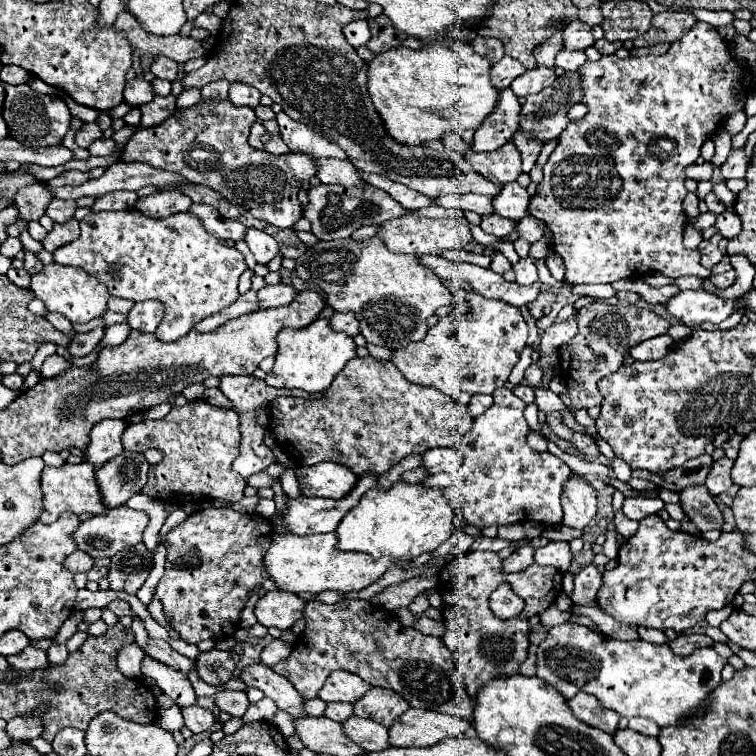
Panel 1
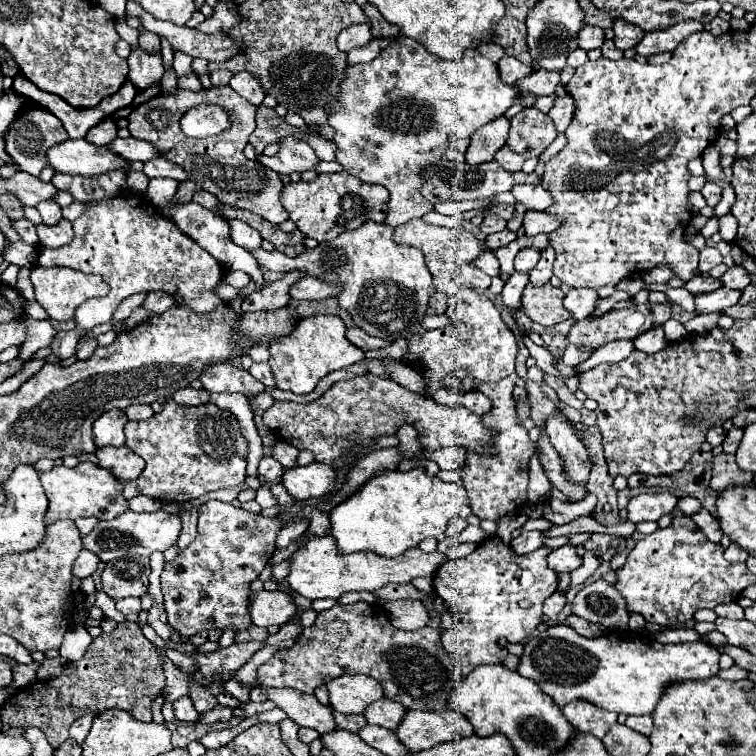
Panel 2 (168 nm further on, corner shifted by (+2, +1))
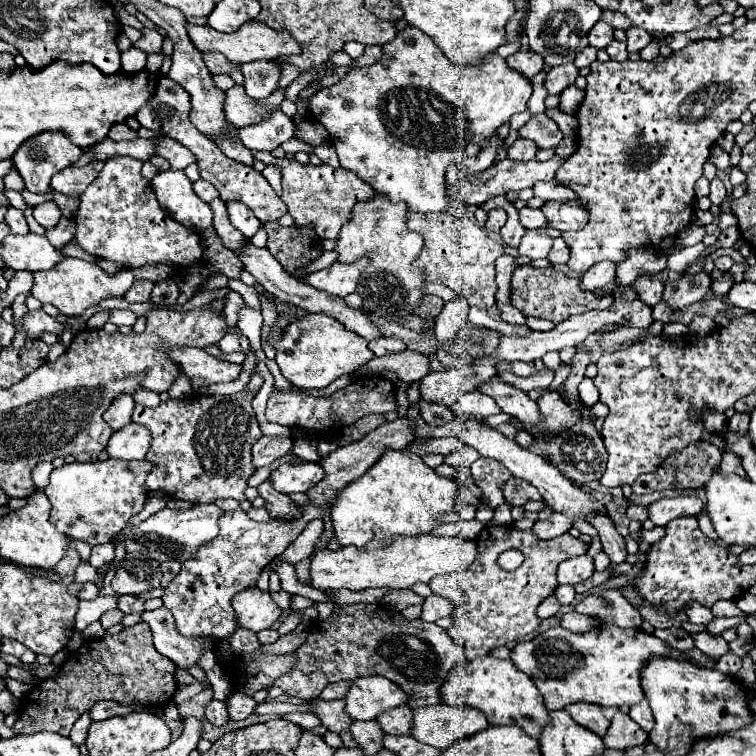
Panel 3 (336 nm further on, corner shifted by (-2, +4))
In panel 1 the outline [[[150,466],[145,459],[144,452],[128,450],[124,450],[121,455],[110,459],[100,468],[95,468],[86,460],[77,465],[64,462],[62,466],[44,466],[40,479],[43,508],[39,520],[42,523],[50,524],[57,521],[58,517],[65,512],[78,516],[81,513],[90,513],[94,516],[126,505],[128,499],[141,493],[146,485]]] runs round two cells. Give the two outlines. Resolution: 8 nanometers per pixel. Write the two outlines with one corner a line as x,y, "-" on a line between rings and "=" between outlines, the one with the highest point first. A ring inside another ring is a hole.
124,450
100,468
94,477
106,510
126,505
130,497
141,493
148,481
150,466
144,452
=
86,460
77,465
64,462
62,466
44,466
40,479
43,508
39,520
45,524
54,523
65,512
71,512
78,516
81,513
90,513
93,516
107,513
106,506
101,500
94,473
94,465
86,462

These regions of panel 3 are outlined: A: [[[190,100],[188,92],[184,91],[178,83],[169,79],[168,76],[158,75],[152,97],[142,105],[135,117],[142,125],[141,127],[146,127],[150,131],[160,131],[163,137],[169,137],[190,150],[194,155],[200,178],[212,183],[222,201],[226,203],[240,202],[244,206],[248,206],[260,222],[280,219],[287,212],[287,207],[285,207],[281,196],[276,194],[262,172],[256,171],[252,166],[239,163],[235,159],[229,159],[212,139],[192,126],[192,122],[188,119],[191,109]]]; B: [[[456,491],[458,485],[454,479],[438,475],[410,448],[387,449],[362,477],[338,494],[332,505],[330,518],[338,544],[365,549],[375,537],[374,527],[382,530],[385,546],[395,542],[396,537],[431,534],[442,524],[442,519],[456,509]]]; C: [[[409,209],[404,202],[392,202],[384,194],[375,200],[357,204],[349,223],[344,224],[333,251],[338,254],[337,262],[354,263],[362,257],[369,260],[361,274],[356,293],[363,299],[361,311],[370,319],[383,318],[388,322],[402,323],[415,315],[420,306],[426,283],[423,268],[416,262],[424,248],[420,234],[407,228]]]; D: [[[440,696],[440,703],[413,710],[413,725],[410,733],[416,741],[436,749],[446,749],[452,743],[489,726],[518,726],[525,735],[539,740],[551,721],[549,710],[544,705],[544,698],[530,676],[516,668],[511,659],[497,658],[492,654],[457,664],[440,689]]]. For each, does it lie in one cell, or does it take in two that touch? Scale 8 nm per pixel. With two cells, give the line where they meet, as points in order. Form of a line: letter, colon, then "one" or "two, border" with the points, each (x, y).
A: one
B: one
C: one
D: two, border (440, 702), (452, 705), (460, 704), (478, 709), (484, 715), (489, 725)

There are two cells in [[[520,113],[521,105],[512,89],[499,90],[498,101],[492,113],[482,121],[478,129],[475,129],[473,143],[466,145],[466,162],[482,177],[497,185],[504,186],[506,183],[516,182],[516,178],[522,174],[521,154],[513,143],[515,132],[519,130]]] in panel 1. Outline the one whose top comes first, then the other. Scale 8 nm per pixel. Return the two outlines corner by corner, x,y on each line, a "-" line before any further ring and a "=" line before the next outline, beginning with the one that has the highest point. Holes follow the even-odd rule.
512,89
499,90
498,101
492,113
482,121
478,129
475,129
473,150
497,151
507,141
513,140
515,132
519,130
520,113
521,105
=
513,140
507,141
497,151
477,152
473,150
472,144
466,146
466,162
492,183
504,186
516,182
516,178
522,174
521,154

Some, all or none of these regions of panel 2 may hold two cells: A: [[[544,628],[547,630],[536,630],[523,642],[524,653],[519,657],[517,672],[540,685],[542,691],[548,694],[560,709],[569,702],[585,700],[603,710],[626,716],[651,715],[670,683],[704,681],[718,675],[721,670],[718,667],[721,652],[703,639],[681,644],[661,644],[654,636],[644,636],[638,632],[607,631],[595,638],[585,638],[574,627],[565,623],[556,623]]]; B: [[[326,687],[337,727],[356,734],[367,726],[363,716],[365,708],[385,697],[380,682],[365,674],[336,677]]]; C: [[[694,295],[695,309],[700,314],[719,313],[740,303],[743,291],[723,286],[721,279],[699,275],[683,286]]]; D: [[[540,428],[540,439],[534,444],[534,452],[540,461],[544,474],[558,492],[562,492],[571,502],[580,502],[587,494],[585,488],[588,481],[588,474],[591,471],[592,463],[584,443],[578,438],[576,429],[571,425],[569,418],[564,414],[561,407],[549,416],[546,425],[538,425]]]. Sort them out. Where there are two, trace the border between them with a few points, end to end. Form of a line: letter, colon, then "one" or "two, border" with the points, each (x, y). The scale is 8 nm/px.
A: one
B: two, border (333, 711), (336, 710), (347, 714), (362, 714)
C: two, border (722, 286), (708, 292), (694, 296)
D: two, border (545, 425), (545, 434), (563, 461), (564, 473), (577, 484), (584, 486)

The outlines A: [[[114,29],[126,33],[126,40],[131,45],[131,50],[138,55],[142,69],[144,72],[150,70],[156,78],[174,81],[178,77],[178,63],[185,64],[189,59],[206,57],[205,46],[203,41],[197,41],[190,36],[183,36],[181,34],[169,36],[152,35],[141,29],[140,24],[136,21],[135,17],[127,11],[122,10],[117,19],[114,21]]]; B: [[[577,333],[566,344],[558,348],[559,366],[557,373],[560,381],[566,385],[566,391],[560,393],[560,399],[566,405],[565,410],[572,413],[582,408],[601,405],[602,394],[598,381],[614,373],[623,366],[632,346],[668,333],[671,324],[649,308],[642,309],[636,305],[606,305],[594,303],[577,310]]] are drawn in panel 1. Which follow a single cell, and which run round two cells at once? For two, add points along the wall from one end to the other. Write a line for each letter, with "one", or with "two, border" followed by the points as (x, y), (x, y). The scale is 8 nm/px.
A: two, border (177, 63), (172, 58), (162, 55), (153, 62), (149, 69)
B: one

